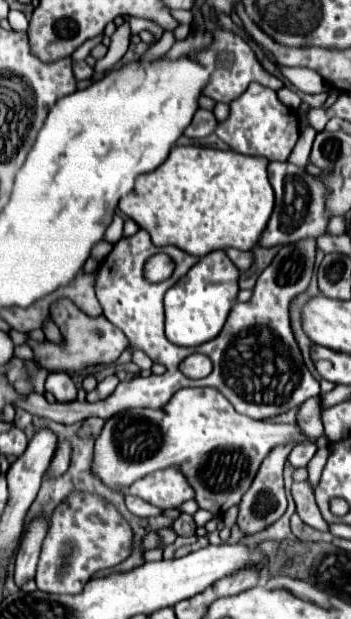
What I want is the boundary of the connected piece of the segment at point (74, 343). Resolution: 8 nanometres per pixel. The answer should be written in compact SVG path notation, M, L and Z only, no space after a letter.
M58 304L58 324L56 326L60 328L60 332L64 336L62 346L56 346L48 340L44 344L28 340L28 344L34 348L36 362L44 368L82 370L90 364L100 364L100 362L110 364L128 348L126 336L114 324L110 324L104 316L100 316L100 320L90 320L90 316L82 316L82 312L78 312L78 308L74 308L74 304Z

